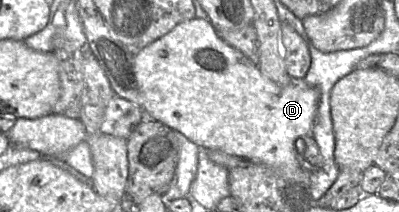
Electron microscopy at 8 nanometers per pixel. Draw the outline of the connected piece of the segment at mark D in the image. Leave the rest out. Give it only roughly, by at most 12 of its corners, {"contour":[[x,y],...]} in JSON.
{"contour":[[194,18],[134,56],[147,117],[307,189],[320,94]]}

